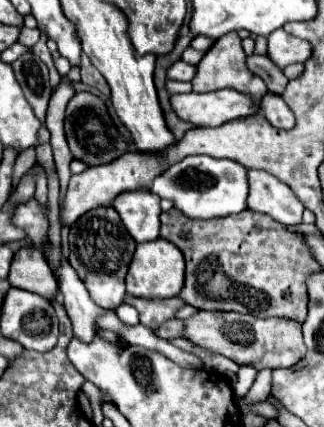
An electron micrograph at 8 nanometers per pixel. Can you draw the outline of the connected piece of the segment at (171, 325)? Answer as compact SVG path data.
M170 319L160 329L156 329L156 335L164 337L164 339L184 337L184 321L182 319Z

